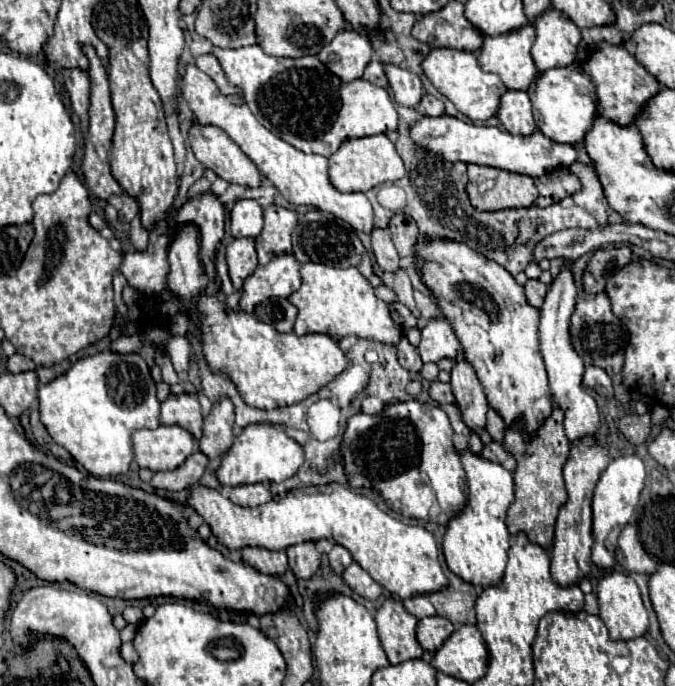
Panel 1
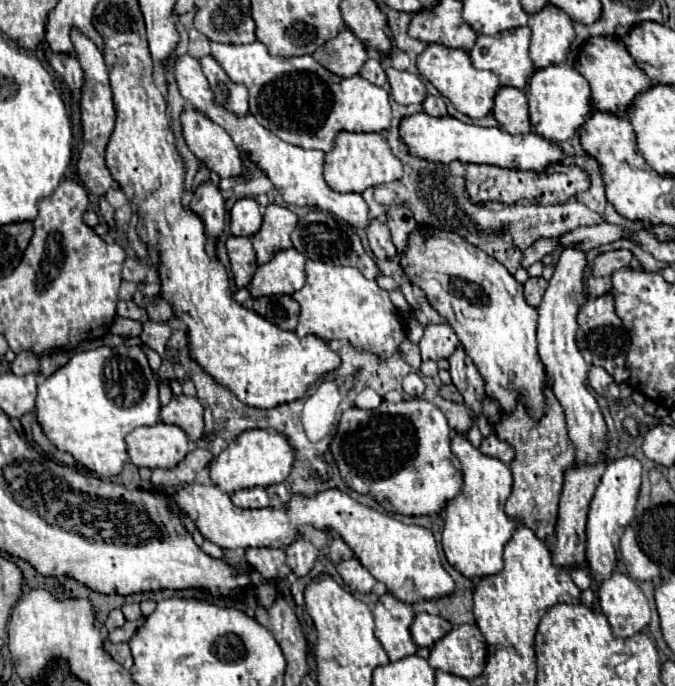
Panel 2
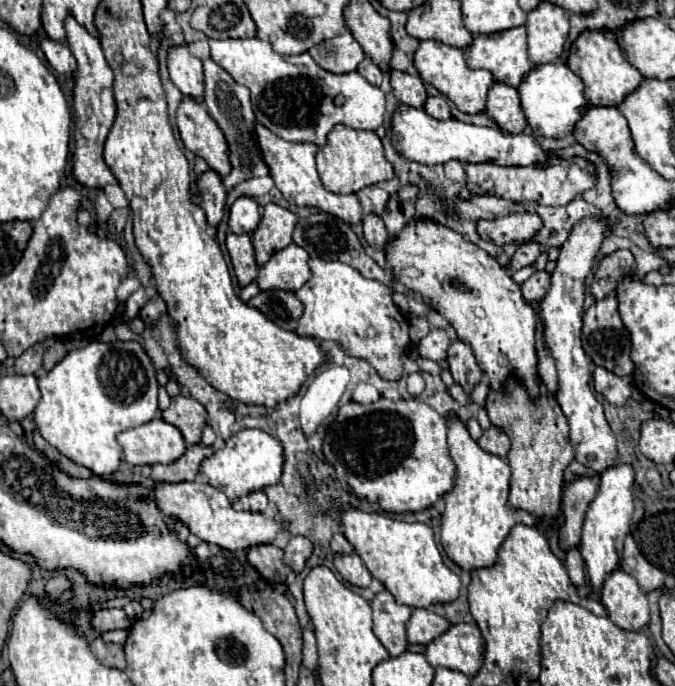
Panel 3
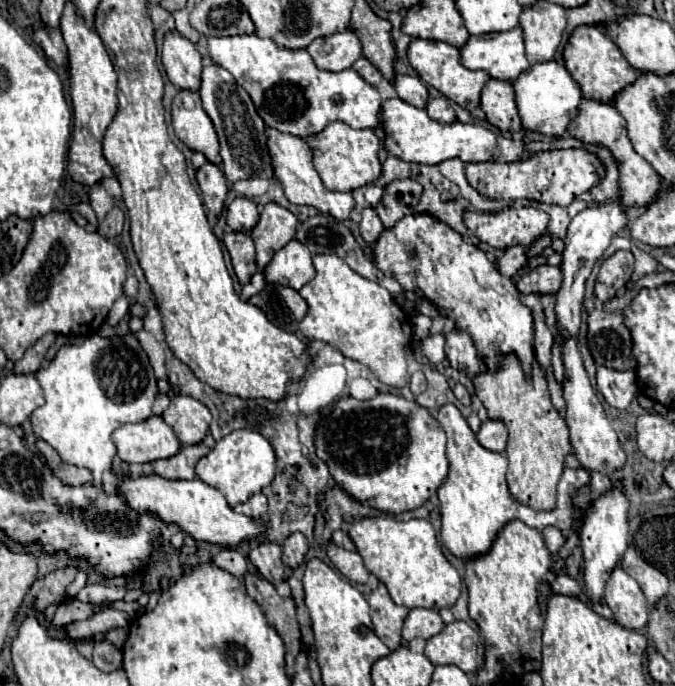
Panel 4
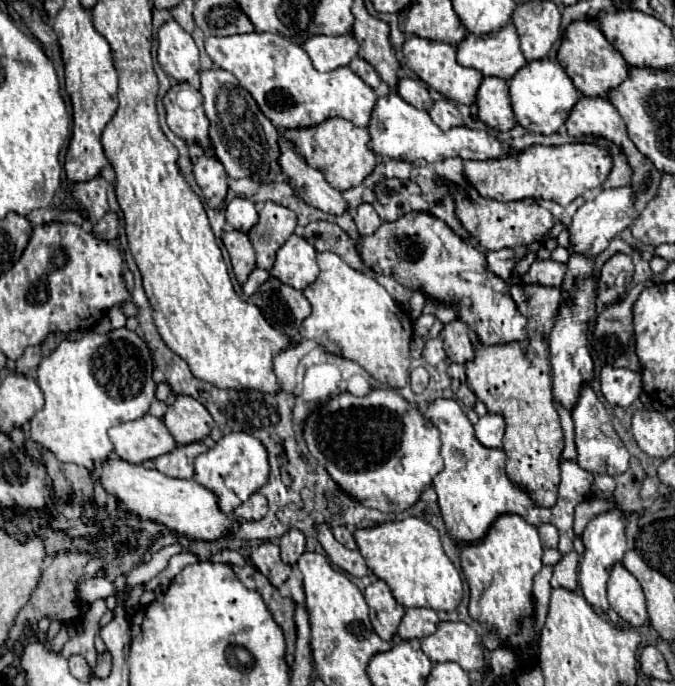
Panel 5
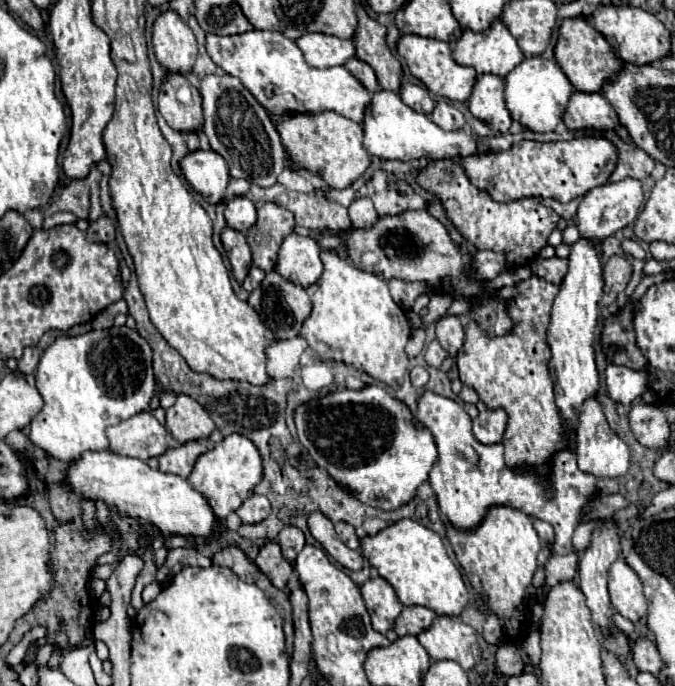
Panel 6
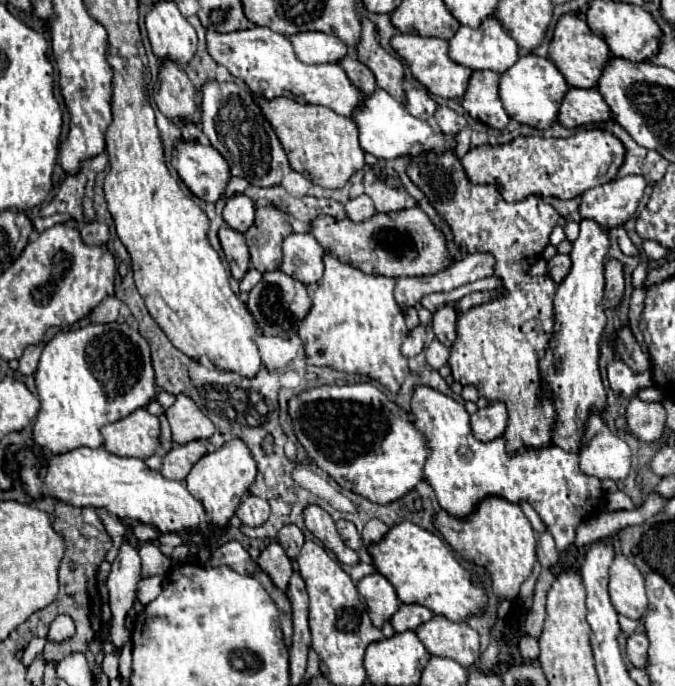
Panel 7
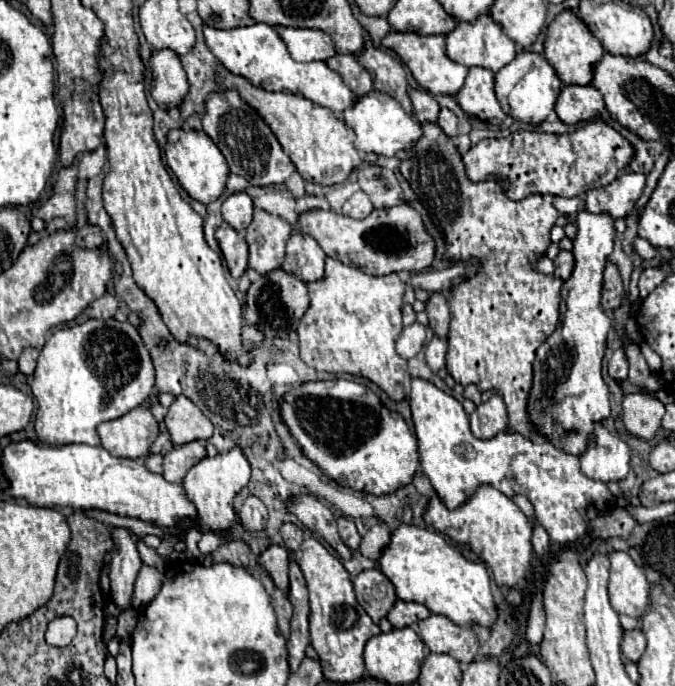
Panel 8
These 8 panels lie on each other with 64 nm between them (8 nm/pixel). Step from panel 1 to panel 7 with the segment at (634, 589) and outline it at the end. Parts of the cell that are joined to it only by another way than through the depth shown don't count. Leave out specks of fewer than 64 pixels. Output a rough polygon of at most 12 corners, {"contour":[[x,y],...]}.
{"contour":[[624,554],[610,566],[610,600],[638,620],[648,606],[644,576]]}

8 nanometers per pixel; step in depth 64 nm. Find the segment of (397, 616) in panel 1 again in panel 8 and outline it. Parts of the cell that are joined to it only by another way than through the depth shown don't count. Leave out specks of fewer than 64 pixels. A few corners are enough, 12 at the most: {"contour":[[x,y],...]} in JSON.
{"contour":[[378,568],[354,576],[360,606],[378,624],[396,602]]}

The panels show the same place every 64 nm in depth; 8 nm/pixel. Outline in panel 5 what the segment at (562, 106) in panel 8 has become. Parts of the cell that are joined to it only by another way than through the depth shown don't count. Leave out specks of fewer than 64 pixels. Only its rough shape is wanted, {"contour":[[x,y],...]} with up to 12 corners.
{"contour":[[580,96],[570,110],[570,136],[602,136],[624,150],[640,190],[652,166],[630,142],[606,98]]}

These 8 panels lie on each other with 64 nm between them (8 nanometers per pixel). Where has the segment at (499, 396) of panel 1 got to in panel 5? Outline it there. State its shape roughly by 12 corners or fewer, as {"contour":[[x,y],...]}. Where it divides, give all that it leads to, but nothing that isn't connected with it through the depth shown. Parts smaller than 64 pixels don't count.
{"contour":[[440,218],[360,236],[376,274],[452,304],[482,344],[528,344],[510,284]]}

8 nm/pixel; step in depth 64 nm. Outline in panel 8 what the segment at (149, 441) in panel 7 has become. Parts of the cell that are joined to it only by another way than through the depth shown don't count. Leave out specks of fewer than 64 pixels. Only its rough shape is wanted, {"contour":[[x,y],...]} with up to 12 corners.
{"contour":[[148,406],[98,426],[100,444],[120,458],[146,458],[158,436]]}

